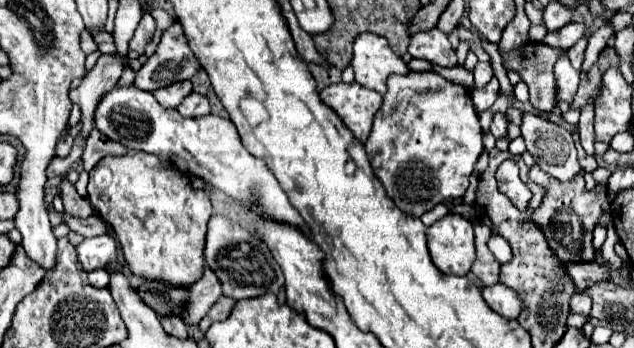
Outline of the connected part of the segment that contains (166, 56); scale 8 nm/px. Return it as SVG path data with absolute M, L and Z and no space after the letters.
M175 22L163 32L155 54L149 56L147 62L135 72L135 86L153 92L173 82L189 80L199 68L201 66L183 36L181 24Z

